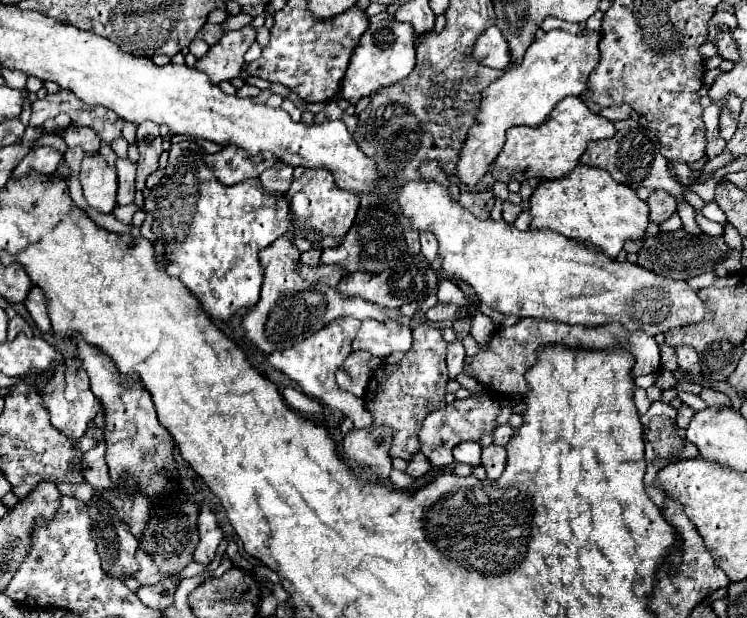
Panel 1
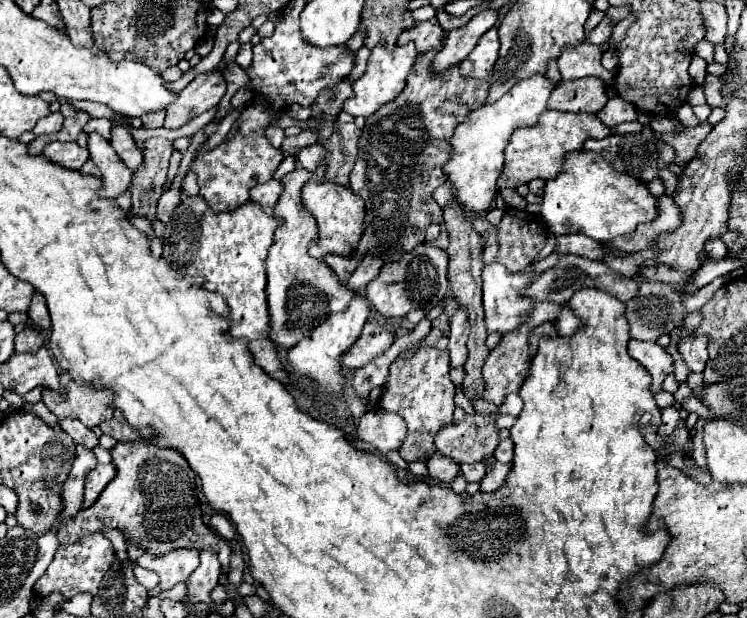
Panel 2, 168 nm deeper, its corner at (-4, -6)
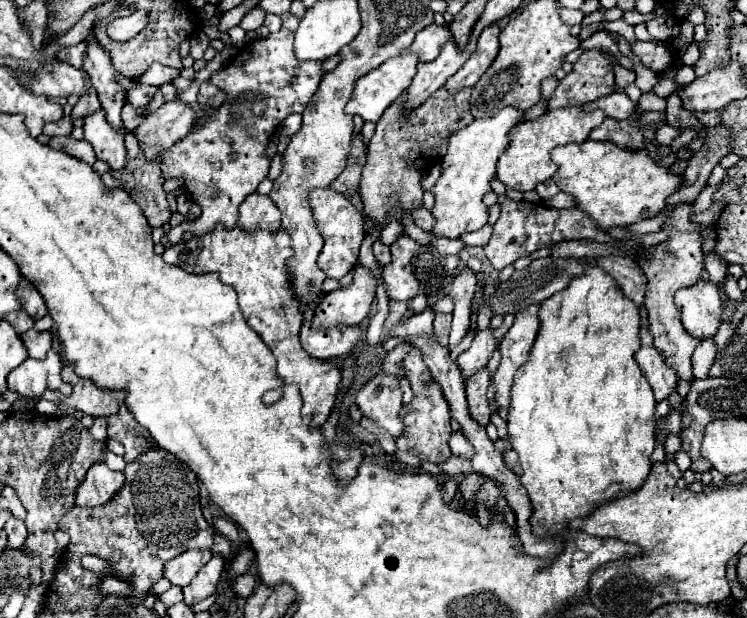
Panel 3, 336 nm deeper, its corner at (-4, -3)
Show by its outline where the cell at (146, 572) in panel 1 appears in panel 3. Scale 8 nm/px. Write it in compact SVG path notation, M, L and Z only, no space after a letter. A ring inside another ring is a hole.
M188 550L164 564L164 578L168 578L174 586L186 586L210 558L210 550Z

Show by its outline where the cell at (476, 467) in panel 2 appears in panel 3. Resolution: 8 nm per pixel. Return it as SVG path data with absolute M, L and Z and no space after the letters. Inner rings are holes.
M470 472L470 474L466 474L462 480L460 480L460 486L458 486L458 490L462 492L462 496L464 496L464 500L466 500L466 506L470 508L470 510L474 510L474 504L472 504L472 498L474 498L474 494L476 494L476 490L480 488L480 484L484 484L484 476L480 476L478 472Z

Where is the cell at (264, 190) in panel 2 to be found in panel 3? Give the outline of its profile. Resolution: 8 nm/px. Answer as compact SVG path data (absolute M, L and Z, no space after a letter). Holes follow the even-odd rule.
M250 194L246 196L244 204L240 206L240 220L238 224L244 230L256 230L256 228L280 228L280 210L270 200L270 196L264 194Z

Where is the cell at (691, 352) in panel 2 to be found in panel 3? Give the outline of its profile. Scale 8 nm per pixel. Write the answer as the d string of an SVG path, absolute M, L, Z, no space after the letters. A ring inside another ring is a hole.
M700 280L700 284L680 288L676 292L676 304L682 308L682 324L686 332L698 340L708 340L720 326L720 292L712 282Z

